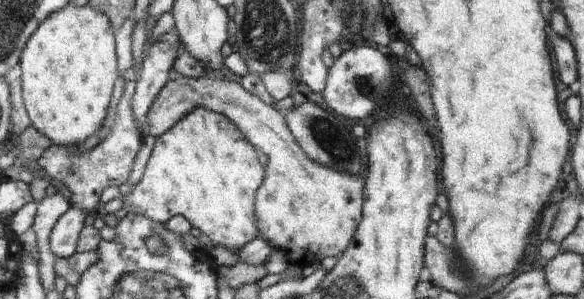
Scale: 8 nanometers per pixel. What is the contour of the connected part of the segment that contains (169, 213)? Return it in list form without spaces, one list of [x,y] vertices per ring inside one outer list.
[[[195,107],[168,131],[155,139],[144,174],[129,194],[121,196],[128,213],[142,214],[165,224],[172,216],[182,215],[192,227],[208,235],[214,247],[242,249],[258,237],[255,197],[264,181],[265,167],[256,156],[256,148],[227,117],[205,107]]]

